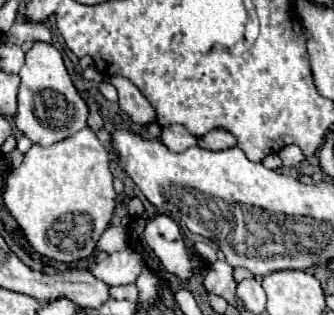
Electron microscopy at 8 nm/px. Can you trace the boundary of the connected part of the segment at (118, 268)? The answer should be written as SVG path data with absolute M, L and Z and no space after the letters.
M120 250L92 268L92 274L110 286L134 284L144 270L144 258L136 250Z

